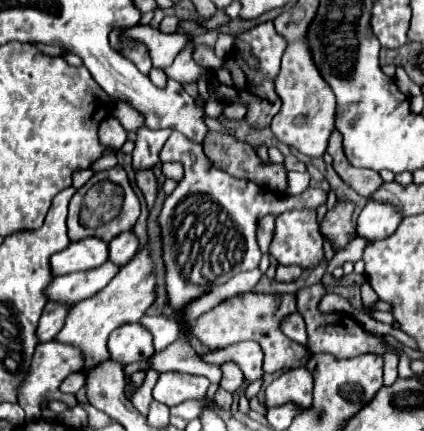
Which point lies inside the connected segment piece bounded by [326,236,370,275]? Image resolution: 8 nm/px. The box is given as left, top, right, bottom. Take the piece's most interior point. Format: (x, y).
(353, 251)

